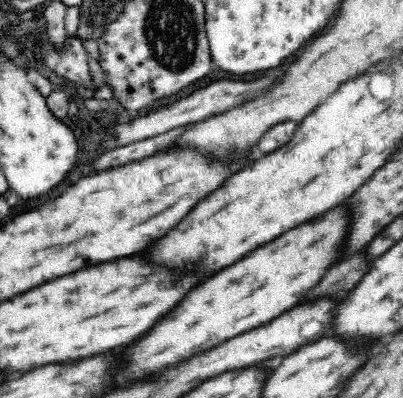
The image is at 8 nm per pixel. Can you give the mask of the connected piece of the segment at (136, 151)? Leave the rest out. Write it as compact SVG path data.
M180 126L172 132L166 132L166 134L160 134L156 138L148 138L148 140L142 140L142 142L134 142L134 144L128 144L128 146L120 146L116 150L110 150L106 153L102 153L102 156L98 156L94 162L92 162L92 170L94 172L106 172L110 168L122 168L130 162L136 162L148 156L161 152L166 148L187 126Z

